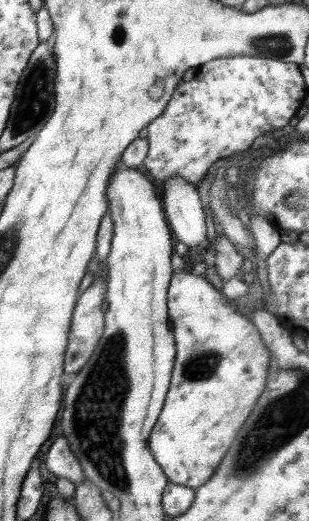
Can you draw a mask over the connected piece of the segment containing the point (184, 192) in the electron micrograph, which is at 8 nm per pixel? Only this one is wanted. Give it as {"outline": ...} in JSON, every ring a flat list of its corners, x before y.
{"outline":[[174,176,164,180,163,192,164,214,172,234,202,260,208,249,206,209,202,207,196,185]]}

